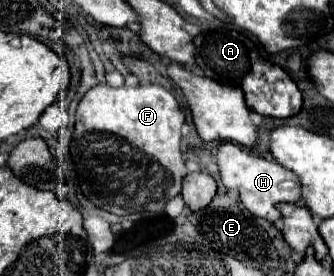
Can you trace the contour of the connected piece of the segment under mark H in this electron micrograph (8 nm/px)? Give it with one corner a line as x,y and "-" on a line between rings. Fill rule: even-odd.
219,143
217,147
217,165
219,165
219,175
223,185
231,191
239,191
239,199
245,205
247,211
251,211
255,217
267,219
267,221
277,221
281,215
277,211
277,203
289,201
297,203
301,201
301,191
299,191
299,179
295,175
281,167
275,161
269,161
265,157
253,155
251,151
235,145
235,143

